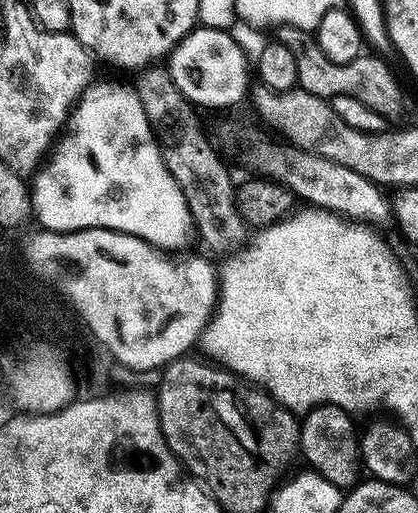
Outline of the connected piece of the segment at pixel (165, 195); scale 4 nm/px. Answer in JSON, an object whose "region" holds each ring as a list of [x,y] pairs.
{"region":[[[99,81],[89,85],[72,106],[67,122],[50,150],[52,161],[45,160],[31,174],[30,209],[34,221],[36,217],[35,224],[59,233],[113,229],[134,235],[165,251],[187,250],[184,248],[194,241],[190,207],[182,195],[182,187],[166,167],[157,130],[148,121],[146,111],[142,111],[142,99],[138,99],[131,84]]]}

